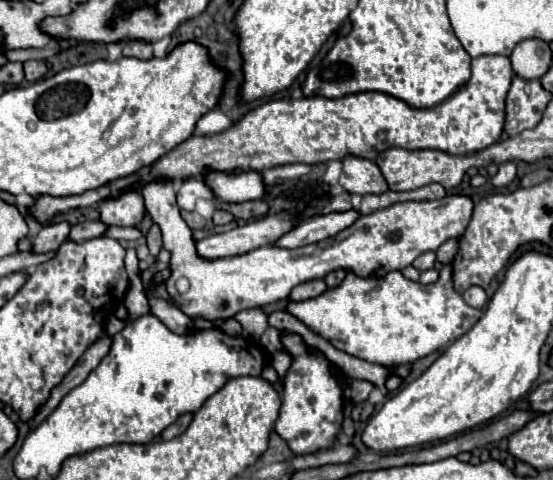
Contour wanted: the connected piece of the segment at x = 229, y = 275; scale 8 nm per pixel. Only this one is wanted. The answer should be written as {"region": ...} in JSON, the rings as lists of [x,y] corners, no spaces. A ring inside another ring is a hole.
{"region":[[[153,180],[147,182],[141,192],[145,198],[147,214],[153,218],[155,224],[161,226],[163,244],[171,252],[171,278],[167,280],[171,302],[175,302],[175,306],[189,318],[205,318],[209,322],[225,322],[241,310],[285,300],[297,284],[325,278],[329,272],[335,272],[339,268],[353,272],[359,278],[383,278],[391,270],[403,270],[419,254],[427,250],[435,252],[445,240],[459,238],[465,232],[473,214],[473,202],[467,196],[445,196],[441,200],[429,202],[399,202],[373,214],[359,216],[351,226],[331,238],[295,250],[263,246],[233,258],[205,260],[197,254],[195,240],[191,238],[191,228],[183,222],[179,214],[179,206],[175,202],[175,182]],[[177,278],[189,280],[189,290],[185,294],[177,292]]]}

